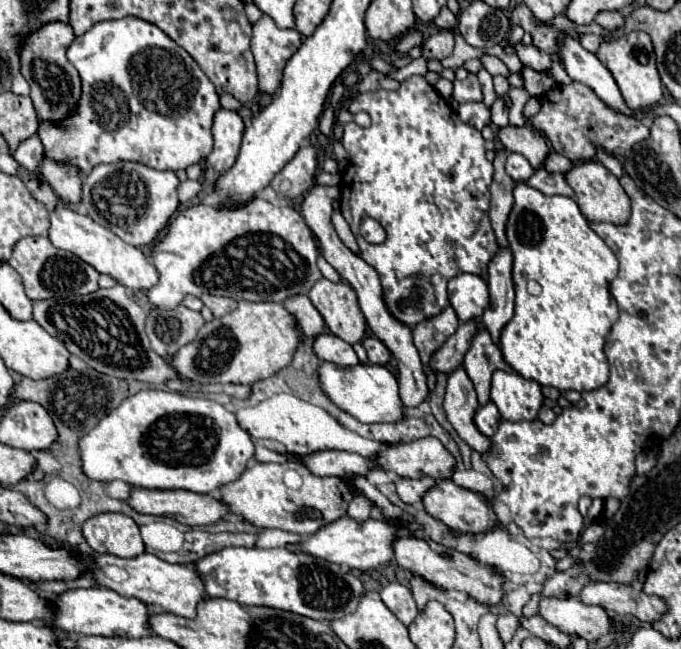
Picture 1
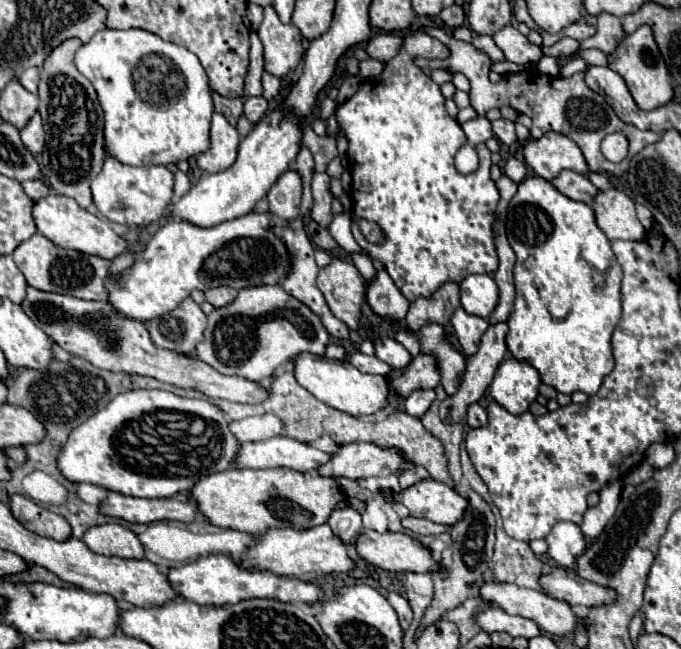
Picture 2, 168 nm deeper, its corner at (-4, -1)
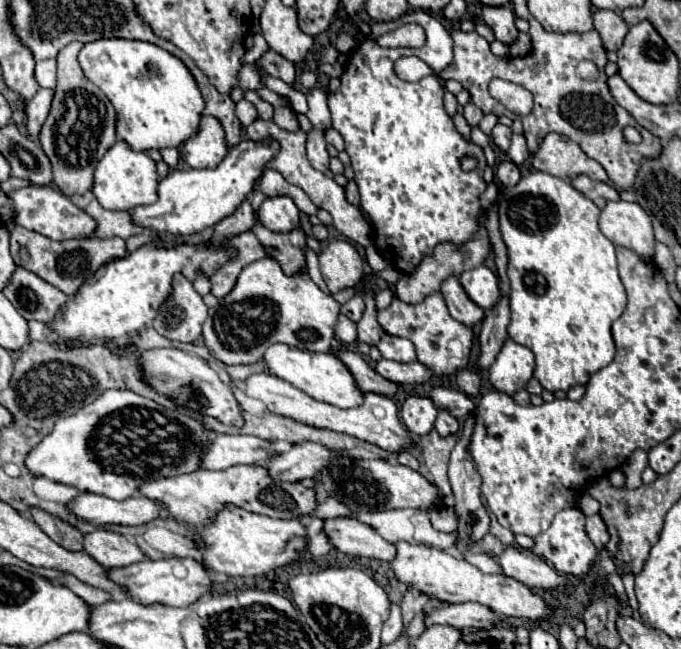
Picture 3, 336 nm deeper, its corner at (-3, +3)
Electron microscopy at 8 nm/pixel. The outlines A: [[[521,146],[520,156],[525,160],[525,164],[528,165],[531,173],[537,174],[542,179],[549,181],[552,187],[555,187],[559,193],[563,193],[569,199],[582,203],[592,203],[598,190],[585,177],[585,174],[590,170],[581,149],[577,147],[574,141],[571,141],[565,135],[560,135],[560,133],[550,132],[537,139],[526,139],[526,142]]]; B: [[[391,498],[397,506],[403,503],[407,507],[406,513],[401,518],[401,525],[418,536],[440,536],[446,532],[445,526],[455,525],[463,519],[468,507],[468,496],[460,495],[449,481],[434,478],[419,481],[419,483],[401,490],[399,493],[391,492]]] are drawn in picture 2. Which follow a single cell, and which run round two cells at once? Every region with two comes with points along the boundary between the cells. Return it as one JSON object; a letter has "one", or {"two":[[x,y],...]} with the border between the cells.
{"A":{"two":[[584,174],[575,170],[563,169],[549,181]]},"B":{"two":[[407,514],[428,518],[444,526]]}}

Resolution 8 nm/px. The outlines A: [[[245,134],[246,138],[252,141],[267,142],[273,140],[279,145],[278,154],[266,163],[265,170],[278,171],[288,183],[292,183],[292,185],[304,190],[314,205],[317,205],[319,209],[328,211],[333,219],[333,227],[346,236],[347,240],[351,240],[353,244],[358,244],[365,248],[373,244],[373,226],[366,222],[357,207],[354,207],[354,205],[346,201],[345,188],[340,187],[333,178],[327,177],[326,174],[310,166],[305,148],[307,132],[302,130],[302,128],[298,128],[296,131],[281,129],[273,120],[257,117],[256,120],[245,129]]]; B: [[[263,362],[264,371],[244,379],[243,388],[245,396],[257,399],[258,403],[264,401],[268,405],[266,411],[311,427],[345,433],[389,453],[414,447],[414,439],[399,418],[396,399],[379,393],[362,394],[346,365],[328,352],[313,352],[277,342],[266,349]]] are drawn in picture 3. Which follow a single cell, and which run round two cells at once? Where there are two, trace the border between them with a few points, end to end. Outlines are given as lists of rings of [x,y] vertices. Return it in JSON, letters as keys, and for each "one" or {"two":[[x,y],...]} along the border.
{"A":"one","B":{"two":[[264,371],[290,382],[313,398],[341,408],[356,406],[362,400],[363,394]]}}

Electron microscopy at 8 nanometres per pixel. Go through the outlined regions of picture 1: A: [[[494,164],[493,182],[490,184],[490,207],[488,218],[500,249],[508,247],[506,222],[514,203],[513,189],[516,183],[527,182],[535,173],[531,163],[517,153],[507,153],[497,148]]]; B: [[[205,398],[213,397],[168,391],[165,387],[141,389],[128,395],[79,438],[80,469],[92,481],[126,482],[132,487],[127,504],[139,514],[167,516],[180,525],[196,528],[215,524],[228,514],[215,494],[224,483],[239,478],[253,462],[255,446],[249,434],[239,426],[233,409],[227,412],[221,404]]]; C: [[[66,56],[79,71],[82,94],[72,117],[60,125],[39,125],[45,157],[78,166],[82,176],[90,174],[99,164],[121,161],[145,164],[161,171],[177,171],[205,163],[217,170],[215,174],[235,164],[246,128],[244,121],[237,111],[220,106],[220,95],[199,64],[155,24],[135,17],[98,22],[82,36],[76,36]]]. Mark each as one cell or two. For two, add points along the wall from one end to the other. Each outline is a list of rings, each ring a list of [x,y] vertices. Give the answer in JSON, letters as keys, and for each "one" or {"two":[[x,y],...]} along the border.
{"A":{"two":[[508,153],[505,158],[504,170],[515,183]]},"B":{"two":[[132,487],[182,489],[188,492],[214,495]]},"C":{"two":[[221,108],[211,119],[210,132],[212,144],[210,151],[206,155],[205,162]]}}

